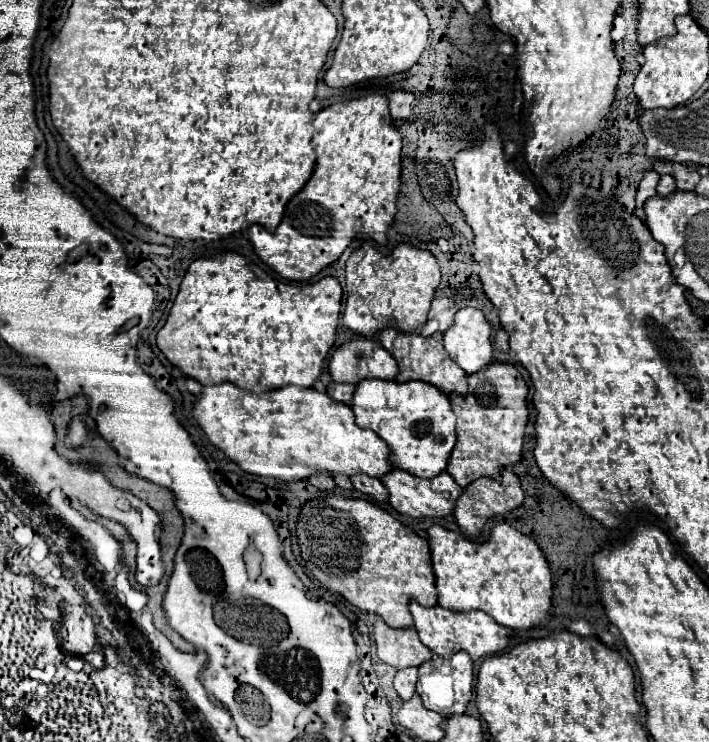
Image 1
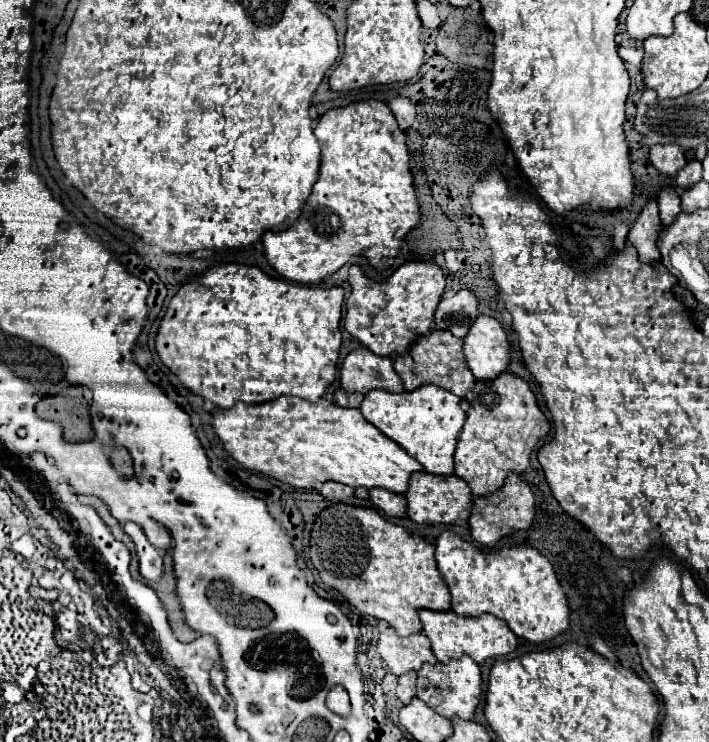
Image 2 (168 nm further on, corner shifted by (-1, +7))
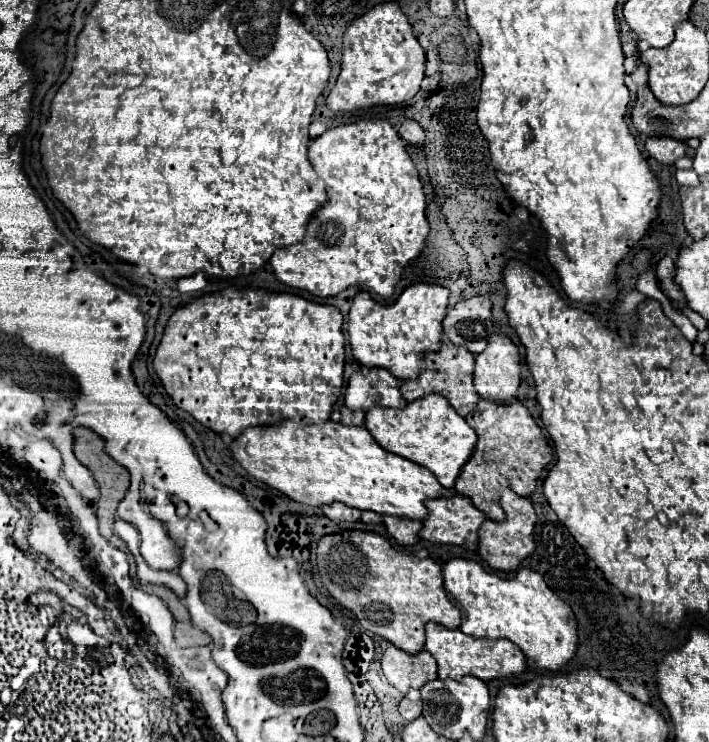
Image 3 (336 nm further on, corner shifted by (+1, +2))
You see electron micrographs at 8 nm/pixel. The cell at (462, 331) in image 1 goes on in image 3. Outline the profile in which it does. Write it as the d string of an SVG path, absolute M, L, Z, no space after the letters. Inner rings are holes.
M502 334L490 338L490 346L476 356L474 388L480 398L510 404L520 386L520 352L514 342Z

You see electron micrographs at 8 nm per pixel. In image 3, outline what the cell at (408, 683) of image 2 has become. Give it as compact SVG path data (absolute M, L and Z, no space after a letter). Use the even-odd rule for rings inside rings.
M410 690L410 694L406 694L404 700L400 702L398 710L400 710L400 716L406 722L416 720L422 714L422 696L420 696L420 692L418 690Z

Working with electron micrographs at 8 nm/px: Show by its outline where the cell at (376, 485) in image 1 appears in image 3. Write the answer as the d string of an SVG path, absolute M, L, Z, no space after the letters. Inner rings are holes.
M384 516L384 526L386 526L388 534L400 546L414 546L418 540L418 532L422 528L422 522L402 522L402 518Z

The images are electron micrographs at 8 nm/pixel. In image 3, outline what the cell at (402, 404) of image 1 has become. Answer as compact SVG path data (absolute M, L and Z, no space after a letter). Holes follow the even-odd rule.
M430 394L406 406L406 410L382 410L374 408L366 412L366 424L372 438L388 452L398 454L414 464L426 466L444 488L454 488L462 466L470 460L478 442L476 432L466 424L462 416L438 394Z

